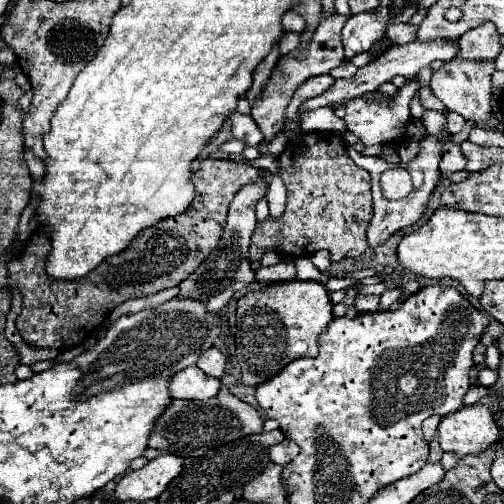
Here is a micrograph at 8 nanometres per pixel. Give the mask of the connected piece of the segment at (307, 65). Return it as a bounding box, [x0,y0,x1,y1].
[252,15,346,137]

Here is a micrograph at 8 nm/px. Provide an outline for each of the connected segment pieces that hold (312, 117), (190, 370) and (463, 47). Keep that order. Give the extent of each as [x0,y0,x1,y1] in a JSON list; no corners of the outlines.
[[302,109,346,131],[170,367,220,399],[456,23,500,59]]

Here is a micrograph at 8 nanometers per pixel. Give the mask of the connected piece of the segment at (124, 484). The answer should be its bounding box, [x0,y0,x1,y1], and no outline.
[116,455,184,503]

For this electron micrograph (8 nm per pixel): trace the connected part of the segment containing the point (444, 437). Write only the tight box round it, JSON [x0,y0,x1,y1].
[438,405,498,457]

